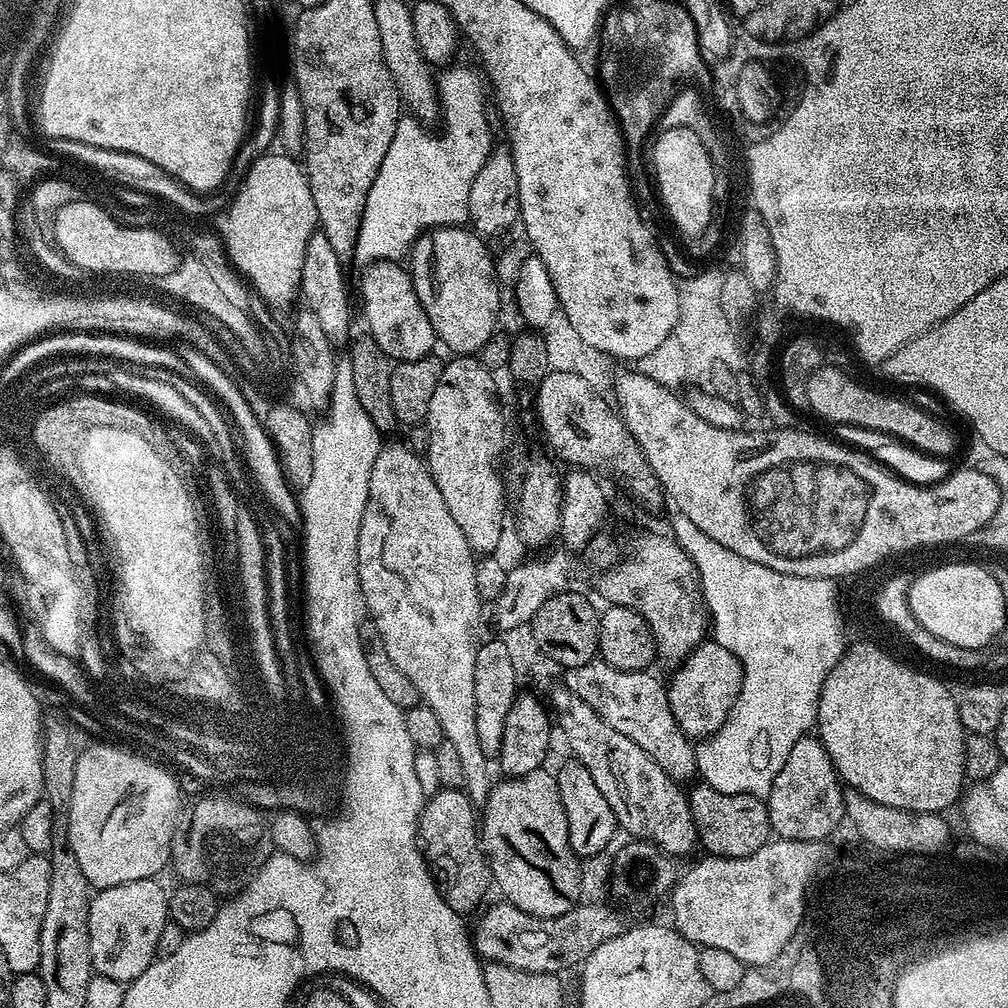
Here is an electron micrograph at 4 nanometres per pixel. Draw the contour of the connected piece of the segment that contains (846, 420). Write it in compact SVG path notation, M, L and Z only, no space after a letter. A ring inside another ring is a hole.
M821 366L808 380L807 407L816 411L822 419L829 420L833 426L849 424L855 428L865 428L899 440L900 443L908 444L928 456L951 457L951 452L956 448L956 440L939 415L932 415L919 408L911 399L899 400L896 396L875 392L858 381L859 379L847 376L836 368Z

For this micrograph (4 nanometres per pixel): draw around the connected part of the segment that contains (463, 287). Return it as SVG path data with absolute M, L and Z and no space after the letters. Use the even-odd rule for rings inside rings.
M457 226L455 228L429 228L428 231L423 232L423 234L416 239L416 243L412 245L412 251L410 253L410 261L412 260L412 264L410 263L410 271L412 273L412 281L416 287L416 293L422 302L422 306L426 310L426 314L430 318L430 326L434 326L437 341L439 341L441 345L445 344L445 346L452 351L452 354L479 353L481 346L491 338L492 333L497 331L498 328L496 319L500 316L500 291L502 291L502 285L500 281L496 279L496 262L493 253L488 253L488 248L483 243L487 244L475 231L469 230L464 226Z

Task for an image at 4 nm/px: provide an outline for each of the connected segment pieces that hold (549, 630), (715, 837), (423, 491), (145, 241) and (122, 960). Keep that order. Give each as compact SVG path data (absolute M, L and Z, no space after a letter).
M565 590L552 596L544 603L542 610L534 614L531 622L539 649L547 657L554 658L564 670L586 666L591 660L597 659L600 651L598 646L600 612L582 593L572 591Z
M697 783L697 788L687 793L690 814L697 830L699 847L705 853L722 858L746 858L769 843L770 825L768 805L759 796L750 794L722 794L708 784Z
M385 443L381 447L378 458L374 458L374 470L370 470L368 501L366 502L366 510L362 514L362 526L358 530L358 582L362 590L364 607L370 617L371 624L376 627L382 638L386 654L390 654L390 662L394 662L394 666L398 666L398 670L402 670L402 674L406 674L406 678L410 678L410 682L414 682L421 701L427 704L430 710L434 710L434 714L438 717L438 723L442 725L446 743L454 746L458 759L462 761L463 791L467 792L473 805L483 806L488 801L488 795L492 793L494 780L493 777L488 777L490 758L482 750L482 742L478 742L478 722L474 719L474 658L478 647L476 631L480 628L480 607L482 607L482 601L478 594L476 561L477 557L473 553L470 542L466 542L466 534L462 534L458 522L454 522L454 518L450 514L450 506L446 506L446 502L442 498L442 490L438 490L438 486L430 474L425 457L409 448L407 443Z
M88 198L70 201L58 210L50 224L56 247L77 269L128 276L133 273L139 276L160 276L170 274L176 269L177 245L172 245L163 236L163 231L152 227L130 228L112 217L107 207L99 208L90 201Z
M159 879L122 882L122 886L99 889L89 899L89 954L95 975L114 978L125 986L137 980L157 959L162 926L170 922L169 893Z

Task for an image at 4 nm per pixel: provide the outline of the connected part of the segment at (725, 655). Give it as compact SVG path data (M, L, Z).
M705 642L697 646L685 660L681 660L673 672L676 673L673 674L672 681L670 679L667 681L666 687L670 710L674 714L674 722L678 722L680 729L693 741L699 742L713 736L726 722L728 711L738 698L744 677L744 667L741 666L734 654L730 654L730 650L718 646L715 642Z

